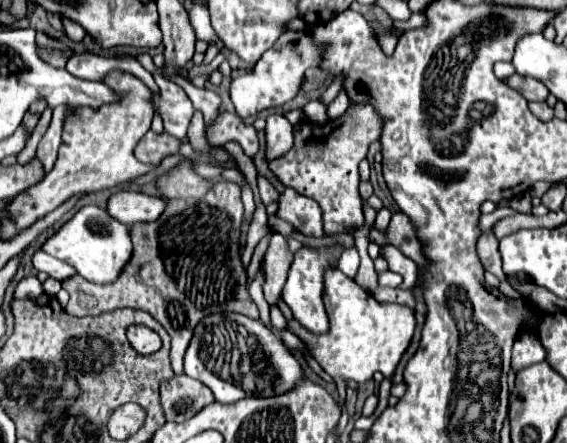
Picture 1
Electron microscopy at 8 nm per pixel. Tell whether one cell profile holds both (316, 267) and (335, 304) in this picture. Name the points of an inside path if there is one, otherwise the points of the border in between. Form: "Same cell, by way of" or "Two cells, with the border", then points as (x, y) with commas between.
Two cells, with the border (293, 320), (299, 321), (300, 325), (310, 333), (321, 336), (328, 333), (329, 319), (323, 300), (324, 275), (329, 270), (338, 268)

